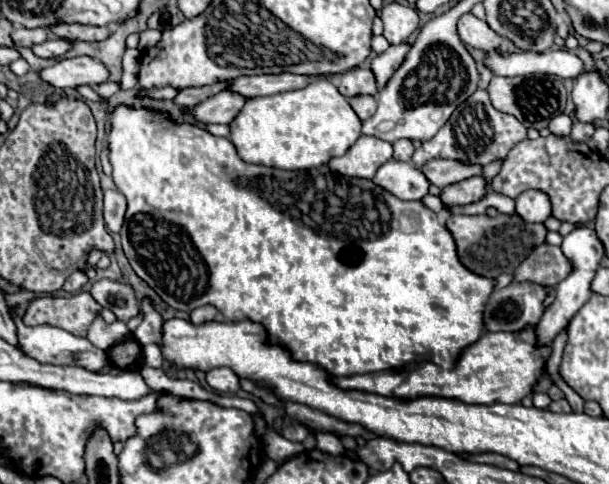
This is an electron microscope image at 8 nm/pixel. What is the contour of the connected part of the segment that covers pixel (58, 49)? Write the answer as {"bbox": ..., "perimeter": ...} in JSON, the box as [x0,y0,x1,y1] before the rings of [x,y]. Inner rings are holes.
{"bbox":[31,38,71,58],"perimeter":[[[55,38],[55,40],[45,40],[43,44],[37,44],[37,46],[33,46],[31,50],[39,56],[39,58],[59,58],[59,56],[63,56],[67,50],[71,48],[71,44],[67,42],[67,40],[63,40],[63,38]]]}

